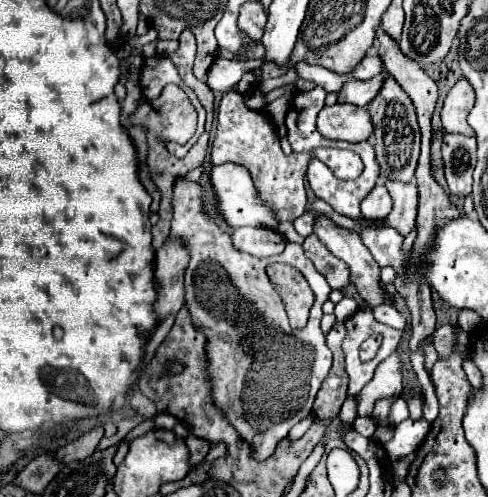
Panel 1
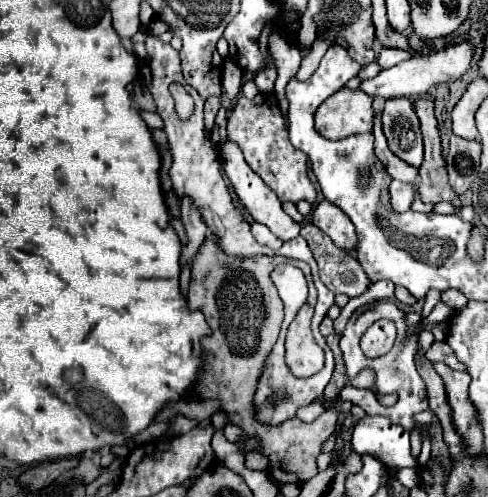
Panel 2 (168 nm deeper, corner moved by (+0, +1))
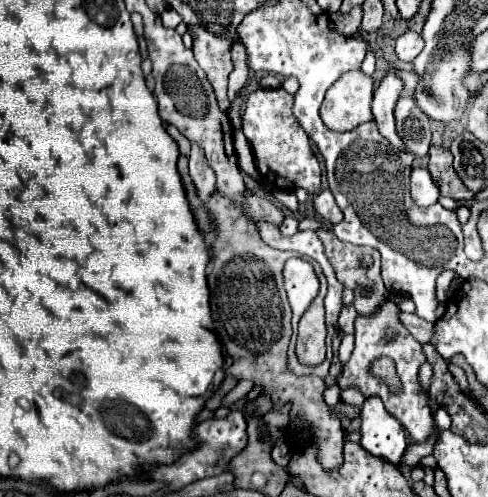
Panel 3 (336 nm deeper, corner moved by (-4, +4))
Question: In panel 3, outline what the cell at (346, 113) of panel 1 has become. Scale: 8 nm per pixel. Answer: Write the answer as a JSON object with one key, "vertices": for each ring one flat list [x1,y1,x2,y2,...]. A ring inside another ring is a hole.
{"vertices":[[349,71,337,79,321,105,321,119,333,131,351,131,373,119,373,79,361,71]]}

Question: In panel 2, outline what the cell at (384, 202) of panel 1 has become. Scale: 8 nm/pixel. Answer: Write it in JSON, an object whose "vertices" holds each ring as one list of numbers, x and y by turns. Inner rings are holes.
{"vertices":[[393,180,389,186,389,196,391,196,391,208,395,212,405,212,405,210,409,210,409,206,415,198,415,190,411,184,403,184,399,180]]}

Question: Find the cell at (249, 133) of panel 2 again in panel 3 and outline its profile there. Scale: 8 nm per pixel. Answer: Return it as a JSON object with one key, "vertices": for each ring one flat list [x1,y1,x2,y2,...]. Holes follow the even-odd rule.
{"vertices":[[283,87,277,89,257,89,247,95,245,113,243,113,243,133,251,143,255,153,257,169,267,177,267,183,275,189,295,191,303,187,307,193,315,195,321,183,321,167,315,157,307,133,301,129,297,117,293,117,293,95]]}

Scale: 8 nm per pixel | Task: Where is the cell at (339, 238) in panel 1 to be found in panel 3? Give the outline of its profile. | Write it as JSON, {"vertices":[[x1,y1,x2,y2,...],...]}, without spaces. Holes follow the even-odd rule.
{"vertices":[[329,189,319,191,317,195,311,195,311,203,313,203,313,209,315,209,325,221,329,221,331,225,337,225,337,223,343,221,343,213,341,213,341,209,337,207,337,203,335,203,335,199,333,199,333,195,331,195]]}

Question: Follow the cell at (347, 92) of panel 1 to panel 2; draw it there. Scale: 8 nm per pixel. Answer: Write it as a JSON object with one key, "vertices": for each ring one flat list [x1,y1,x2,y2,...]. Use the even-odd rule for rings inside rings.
{"vertices":[[455,44,449,46,445,52,437,52,431,56,419,56,419,58,411,58,405,60,393,68,381,70,375,78,371,80,363,80,359,90,369,94,369,96,377,96,377,98,395,98,395,96,419,96,425,94,431,86,435,86,437,82,451,82,457,80,465,74,465,70,469,68,471,62,471,46,469,44]]}

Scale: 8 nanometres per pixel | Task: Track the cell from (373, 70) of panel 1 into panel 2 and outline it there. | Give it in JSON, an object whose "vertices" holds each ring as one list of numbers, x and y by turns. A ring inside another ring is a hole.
{"vertices":[[383,48,383,50,377,54,375,62,385,70,385,68,391,68,391,66,403,62,403,60,409,60,409,58,411,58,411,54,405,52,405,50,399,50,399,48]]}

